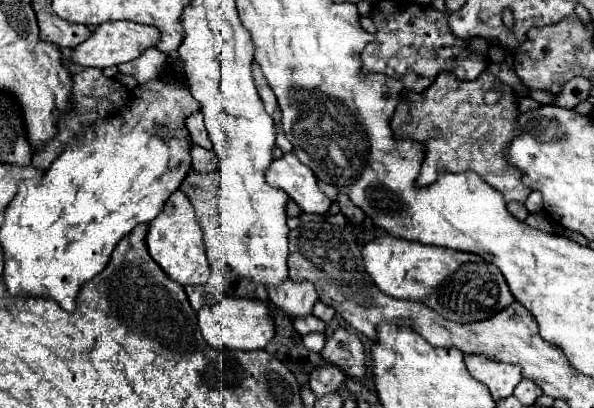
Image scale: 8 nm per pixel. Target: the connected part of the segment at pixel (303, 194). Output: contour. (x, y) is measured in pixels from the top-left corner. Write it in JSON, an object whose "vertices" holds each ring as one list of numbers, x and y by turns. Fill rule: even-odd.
{"vertices":[[294,152,276,158,268,168,266,182,274,188,284,190,306,214,324,216,332,200,318,188,314,172,304,166]]}

